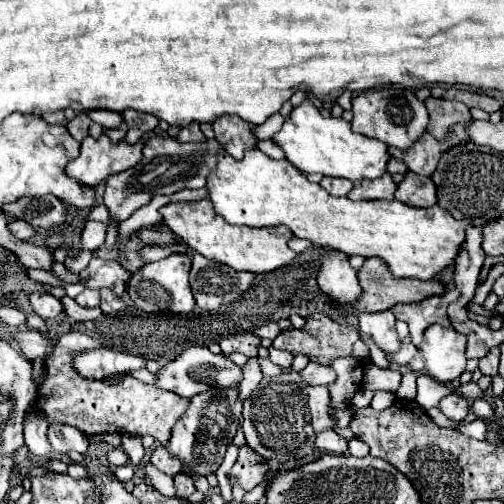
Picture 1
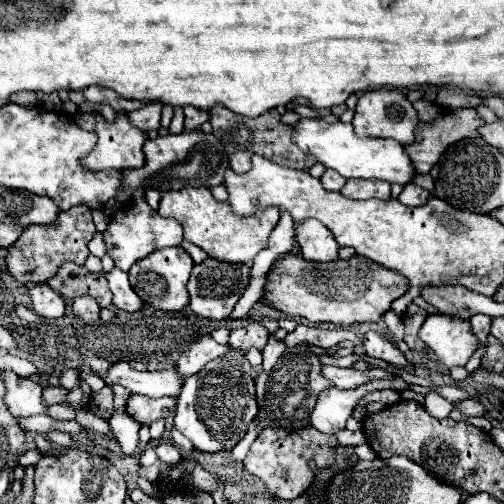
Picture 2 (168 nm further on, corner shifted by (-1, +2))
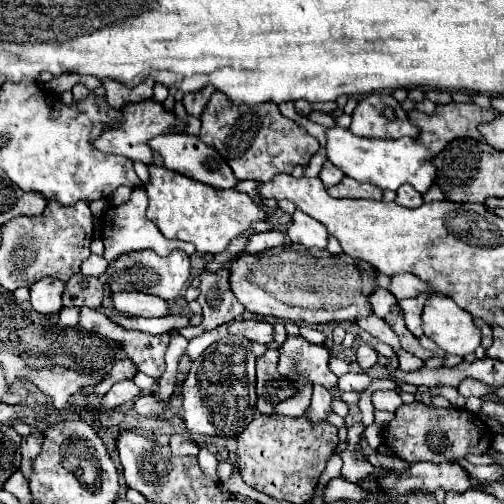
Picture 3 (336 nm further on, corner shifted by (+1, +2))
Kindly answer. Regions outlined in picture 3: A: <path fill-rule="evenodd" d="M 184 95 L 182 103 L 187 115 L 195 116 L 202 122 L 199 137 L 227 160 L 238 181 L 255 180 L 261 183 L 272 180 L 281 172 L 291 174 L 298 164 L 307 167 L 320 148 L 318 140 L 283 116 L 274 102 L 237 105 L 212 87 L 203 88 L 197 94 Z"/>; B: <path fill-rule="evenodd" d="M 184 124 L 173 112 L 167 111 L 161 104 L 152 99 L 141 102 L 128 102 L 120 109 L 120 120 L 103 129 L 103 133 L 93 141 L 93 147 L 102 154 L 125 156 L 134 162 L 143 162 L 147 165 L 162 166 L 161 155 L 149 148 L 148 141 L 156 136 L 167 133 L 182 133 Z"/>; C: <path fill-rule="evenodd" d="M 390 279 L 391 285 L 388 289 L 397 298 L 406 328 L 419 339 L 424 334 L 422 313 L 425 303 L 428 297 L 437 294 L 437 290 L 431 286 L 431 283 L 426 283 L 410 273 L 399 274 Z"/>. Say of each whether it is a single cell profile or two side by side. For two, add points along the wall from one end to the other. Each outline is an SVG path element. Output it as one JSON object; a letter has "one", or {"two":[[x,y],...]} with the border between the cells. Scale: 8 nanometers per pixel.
{"A":{"two":[[215,91],[205,104],[200,119]]},"B":"one","C":{"two":[[428,296],[422,292],[419,295],[401,298],[398,301]]}}

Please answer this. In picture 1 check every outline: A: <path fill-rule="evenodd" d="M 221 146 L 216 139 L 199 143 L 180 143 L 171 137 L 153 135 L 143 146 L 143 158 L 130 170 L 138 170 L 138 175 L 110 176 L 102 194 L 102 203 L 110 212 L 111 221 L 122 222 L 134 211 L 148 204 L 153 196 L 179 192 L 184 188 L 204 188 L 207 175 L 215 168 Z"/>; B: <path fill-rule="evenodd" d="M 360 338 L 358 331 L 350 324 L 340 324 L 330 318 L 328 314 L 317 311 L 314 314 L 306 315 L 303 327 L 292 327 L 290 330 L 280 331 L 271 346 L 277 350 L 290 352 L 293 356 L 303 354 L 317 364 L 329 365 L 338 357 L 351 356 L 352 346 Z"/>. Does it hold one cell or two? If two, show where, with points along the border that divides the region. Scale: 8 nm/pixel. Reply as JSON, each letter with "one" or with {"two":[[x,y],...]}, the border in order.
{"A":"one","B":"one"}

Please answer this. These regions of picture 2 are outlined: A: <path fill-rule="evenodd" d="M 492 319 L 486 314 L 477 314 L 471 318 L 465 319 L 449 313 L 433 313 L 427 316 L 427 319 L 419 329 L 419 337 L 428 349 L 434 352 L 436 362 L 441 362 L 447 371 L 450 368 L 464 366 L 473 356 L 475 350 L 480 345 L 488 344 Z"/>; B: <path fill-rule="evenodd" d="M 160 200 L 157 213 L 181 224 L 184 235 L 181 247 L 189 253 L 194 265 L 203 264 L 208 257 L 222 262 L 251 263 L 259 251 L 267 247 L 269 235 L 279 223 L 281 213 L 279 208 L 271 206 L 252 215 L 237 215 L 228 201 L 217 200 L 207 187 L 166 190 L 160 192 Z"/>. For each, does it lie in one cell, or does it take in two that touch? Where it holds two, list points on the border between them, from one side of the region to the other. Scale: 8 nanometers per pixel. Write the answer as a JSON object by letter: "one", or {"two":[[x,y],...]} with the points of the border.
{"A":{"two":[[468,319],[471,330],[476,335],[480,344]]},"B":{"two":[[184,239],[198,245],[208,256]]}}

